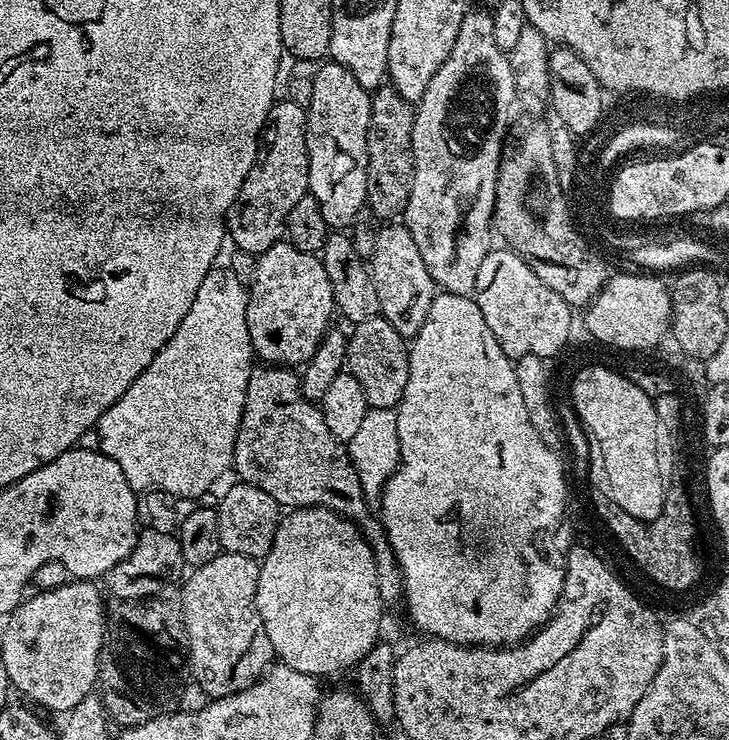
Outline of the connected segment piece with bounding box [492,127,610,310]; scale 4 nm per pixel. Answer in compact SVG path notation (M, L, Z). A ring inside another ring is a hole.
M547 127L545 129L528 128L524 132L524 137L513 148L508 146L503 149L500 169L496 175L496 201L492 211L492 223L499 239L501 236L504 239L501 241L512 251L517 252L523 260L525 260L526 254L538 256L538 240L557 240L559 236L570 240L570 258L554 258L554 266L538 266L538 270L534 270L534 274L538 274L541 282L550 290L554 290L554 294L558 294L558 298L565 300L569 308L584 310L591 305L597 294L608 283L610 271L608 272L607 262L603 260L605 257L599 251L584 248L584 243L581 243L585 233L581 229L576 229L564 192L566 192L565 185L561 184L556 177L551 131Z

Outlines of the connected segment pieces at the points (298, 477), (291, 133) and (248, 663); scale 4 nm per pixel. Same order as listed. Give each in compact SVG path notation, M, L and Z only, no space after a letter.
M256 366L253 367L252 377L246 386L246 402L242 410L242 422L240 429L236 435L236 445L234 446L234 454L232 455L232 463L234 472L237 472L239 479L250 486L258 486L258 490L266 490L266 494L270 494L270 498L274 498L276 503L283 506L285 509L291 510L294 508L312 508L319 506L329 508L331 512L339 512L342 516L349 518L357 518L364 512L364 503L366 497L362 486L358 482L358 474L352 465L352 459L348 456L348 449L338 439L334 438L334 434L330 434L330 429L326 427L326 418L320 413L319 407L313 401L305 400L300 394L300 376L297 375L291 367L288 366Z
M287 98L273 103L268 112L262 133L262 147L256 164L246 174L242 190L232 203L226 217L226 232L237 249L259 258L270 246L281 243L288 227L288 215L294 210L298 198L309 195L308 190L308 147L304 124L308 113Z
M222 550L210 562L191 569L187 576L178 595L184 611L186 664L188 660L197 686L208 698L229 696L249 688L274 660L270 634L266 634L256 605L260 564L246 554Z

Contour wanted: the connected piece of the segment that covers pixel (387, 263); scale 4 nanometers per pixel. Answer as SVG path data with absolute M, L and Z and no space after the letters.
M388 222L379 229L376 248L370 255L370 271L374 290L378 293L380 315L400 336L415 338L426 322L426 314L430 314L438 289L434 278L430 278L430 270L426 270L426 262L422 262L418 245L403 223Z

